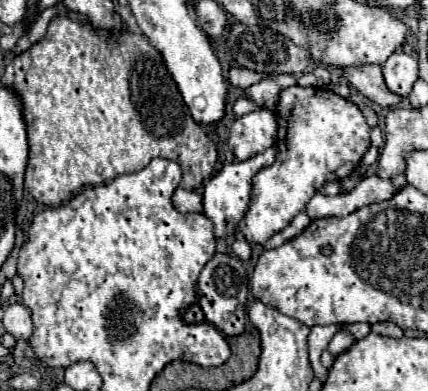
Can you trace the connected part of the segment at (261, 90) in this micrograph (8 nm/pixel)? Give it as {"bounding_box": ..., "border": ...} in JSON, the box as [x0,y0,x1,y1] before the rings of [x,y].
{"bounding_box":[245,74,297,110],"border":[[[279,74],[279,76],[263,78],[261,82],[251,84],[249,88],[245,88],[245,98],[247,98],[247,100],[253,100],[257,106],[275,110],[279,92],[281,92],[283,88],[287,88],[287,86],[293,86],[293,84],[297,84],[297,80],[295,80],[295,76],[291,76],[291,74]]]}

